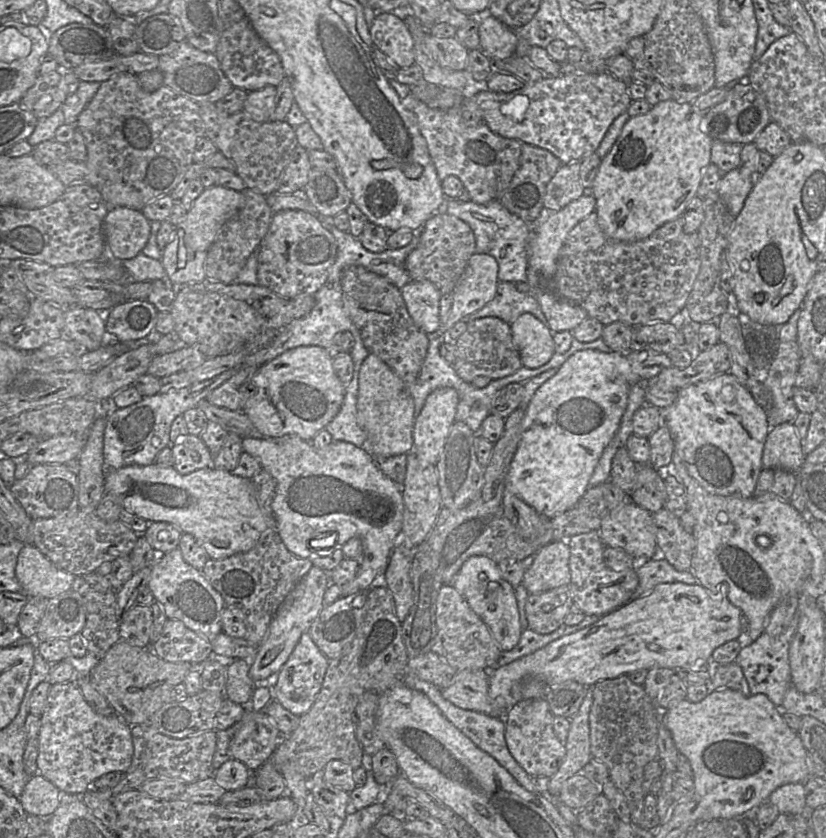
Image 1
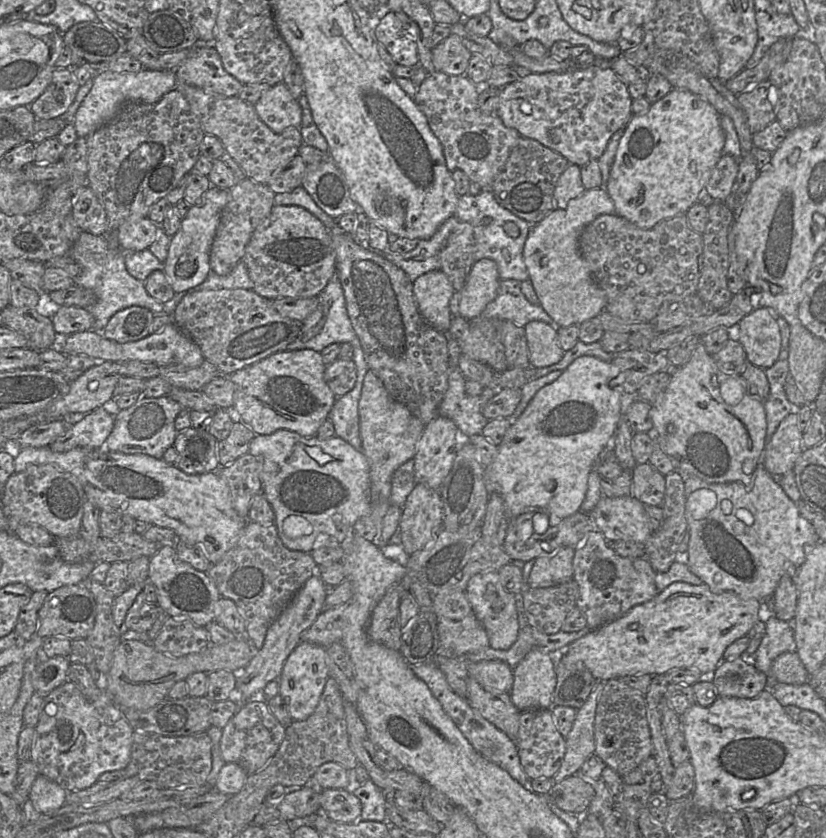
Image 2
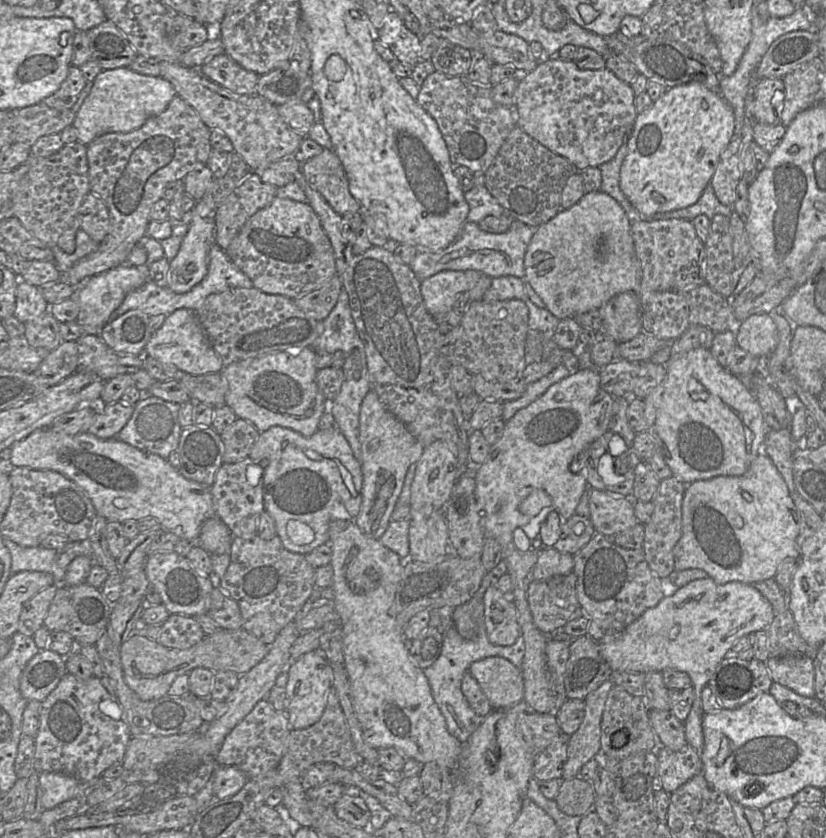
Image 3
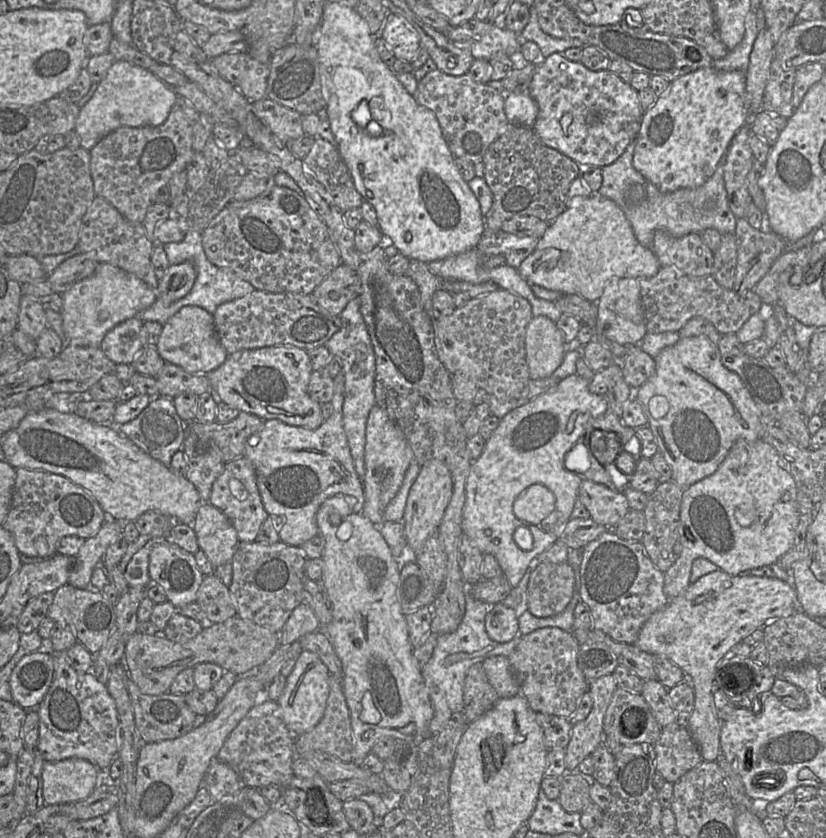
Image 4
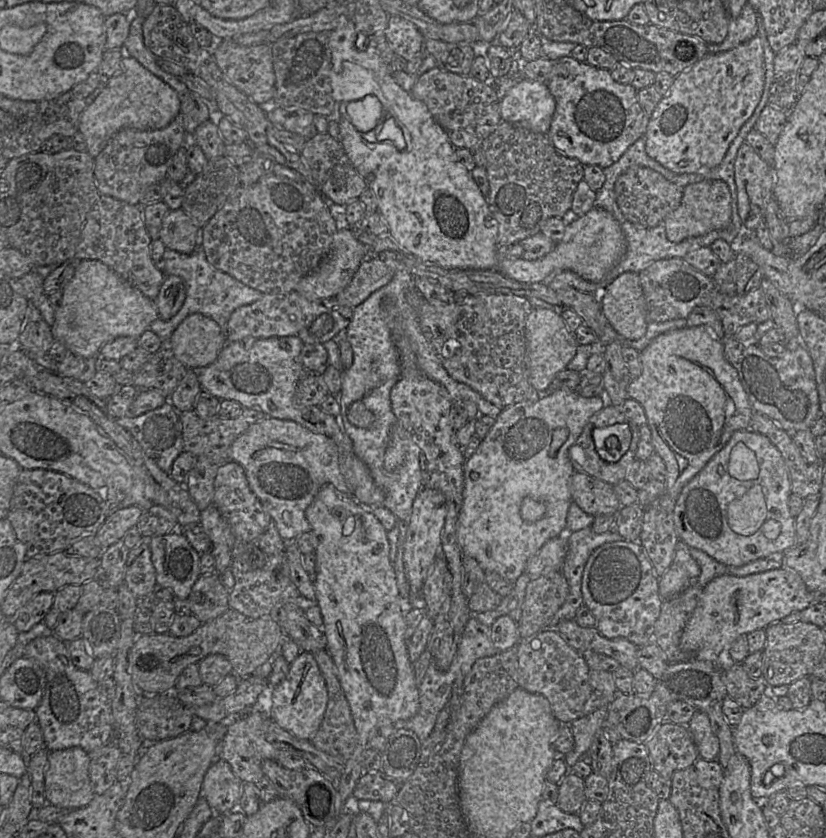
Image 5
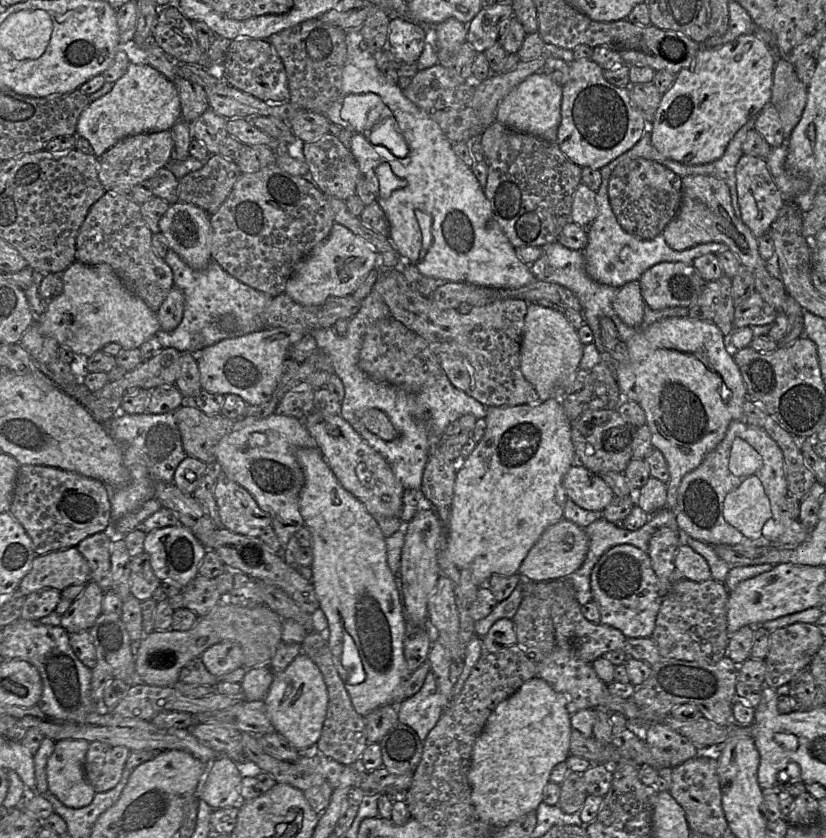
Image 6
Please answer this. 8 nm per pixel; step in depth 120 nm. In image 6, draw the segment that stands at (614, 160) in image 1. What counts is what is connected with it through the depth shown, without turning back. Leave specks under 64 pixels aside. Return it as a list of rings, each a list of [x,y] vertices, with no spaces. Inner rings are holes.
[[[743,34],[723,45],[702,47],[691,64],[676,74],[651,122],[651,142],[666,158],[685,165],[700,165],[722,157],[737,131],[771,101],[775,61],[767,44],[754,34]]]

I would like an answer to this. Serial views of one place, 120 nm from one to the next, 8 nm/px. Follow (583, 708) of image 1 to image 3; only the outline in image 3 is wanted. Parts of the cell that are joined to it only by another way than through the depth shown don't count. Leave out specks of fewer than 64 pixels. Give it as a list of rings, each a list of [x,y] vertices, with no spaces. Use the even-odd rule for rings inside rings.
[[[609,678],[590,692],[585,700],[584,716],[578,728],[566,739],[567,760],[562,778],[579,776],[579,770],[600,753],[601,719],[607,695],[614,683]]]

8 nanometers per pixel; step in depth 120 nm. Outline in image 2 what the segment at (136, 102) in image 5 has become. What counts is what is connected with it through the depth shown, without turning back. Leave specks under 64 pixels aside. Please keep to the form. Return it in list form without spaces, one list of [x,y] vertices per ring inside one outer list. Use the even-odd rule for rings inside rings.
[[[142,68],[138,72],[112,72],[103,70],[95,73],[93,86],[76,111],[73,125],[78,137],[88,137],[102,125],[111,121],[121,106],[129,101],[156,103],[177,85],[174,71]]]

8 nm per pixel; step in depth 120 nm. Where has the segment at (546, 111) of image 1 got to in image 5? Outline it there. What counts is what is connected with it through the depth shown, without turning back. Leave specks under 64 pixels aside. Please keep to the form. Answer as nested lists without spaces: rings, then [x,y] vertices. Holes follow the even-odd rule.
[[[570,56],[561,57],[554,61],[546,86],[556,103],[547,136],[558,151],[578,160],[584,166],[598,165],[604,169],[612,165],[646,132],[650,116],[640,106],[637,90],[631,84],[616,82],[607,69],[579,62]]]

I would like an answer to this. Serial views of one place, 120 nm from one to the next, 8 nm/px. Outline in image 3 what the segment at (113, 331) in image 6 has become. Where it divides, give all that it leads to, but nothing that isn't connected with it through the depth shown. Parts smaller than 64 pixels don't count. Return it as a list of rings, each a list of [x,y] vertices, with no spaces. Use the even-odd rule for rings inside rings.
[[[121,264],[82,281],[75,290],[75,300],[79,306],[76,322],[83,334],[99,335],[110,321],[111,314],[121,305],[125,296],[145,284],[148,280],[148,266]]]

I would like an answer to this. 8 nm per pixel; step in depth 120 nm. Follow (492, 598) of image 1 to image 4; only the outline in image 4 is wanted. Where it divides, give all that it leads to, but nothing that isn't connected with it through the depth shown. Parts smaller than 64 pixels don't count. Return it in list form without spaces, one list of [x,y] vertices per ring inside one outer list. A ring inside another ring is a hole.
[[[502,602],[491,605],[485,618],[488,636],[499,643],[511,641],[519,633],[519,618],[515,611]]]

